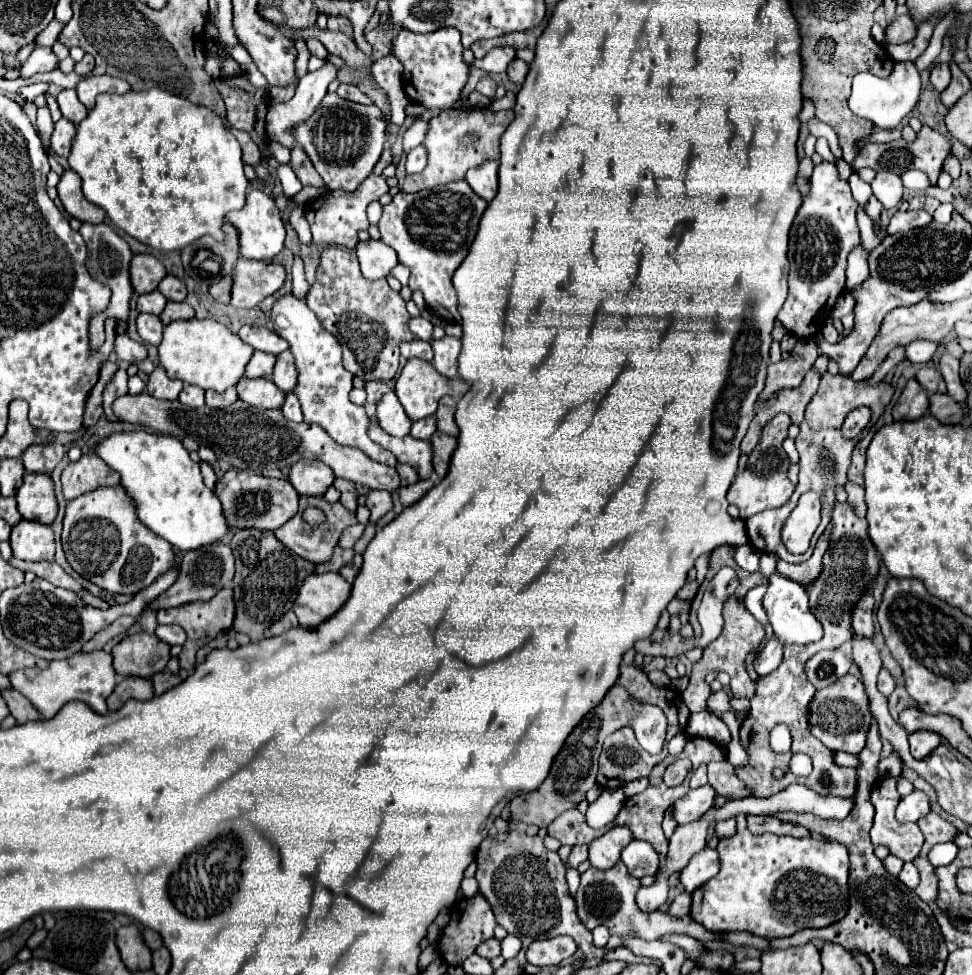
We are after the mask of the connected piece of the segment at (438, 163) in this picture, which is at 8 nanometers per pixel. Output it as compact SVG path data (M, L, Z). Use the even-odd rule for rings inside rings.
M444 109L438 115L434 115L428 121L428 133L424 139L424 147L428 153L428 165L420 175L412 175L404 181L404 191L406 193L418 193L422 189L432 189L436 185L446 185L458 179L464 179L468 169L480 167L488 159L500 159L500 137L506 131L506 127L512 123L514 111L500 111L500 113L490 113L484 109ZM466 133L476 133L480 135L478 143L474 147L462 147L460 139Z

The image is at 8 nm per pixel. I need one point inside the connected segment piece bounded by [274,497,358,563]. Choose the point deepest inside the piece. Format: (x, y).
(316, 543)

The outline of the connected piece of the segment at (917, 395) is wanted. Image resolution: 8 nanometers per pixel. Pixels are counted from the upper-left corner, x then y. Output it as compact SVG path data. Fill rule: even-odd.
M910 379L892 409L894 421L922 417L928 411L928 397L928 391L924 391L920 383L916 383L916 379Z

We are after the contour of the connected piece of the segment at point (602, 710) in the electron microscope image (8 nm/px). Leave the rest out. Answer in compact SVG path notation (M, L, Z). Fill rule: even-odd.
M614 685L608 695L574 727L574 731L568 735L564 741L564 747L556 755L550 775L544 779L544 783L530 793L522 793L516 799L510 801L510 811L512 811L512 825L538 825L546 827L556 819L556 815L574 809L584 797L586 791L596 785L596 775L598 775L598 753L602 747L602 741L612 735L616 729L631 726L640 746L651 755L658 755L664 745L666 737L666 719L664 713L658 706L638 703L628 691L620 685Z

